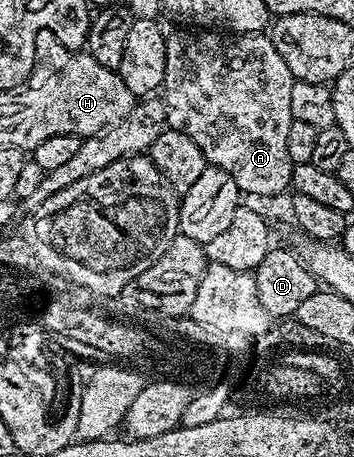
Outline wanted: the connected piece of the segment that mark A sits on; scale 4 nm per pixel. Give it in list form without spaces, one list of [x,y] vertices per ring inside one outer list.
[[[182,27],[179,33],[173,34],[171,32],[167,36],[164,79],[160,90],[162,102],[166,104],[166,125],[184,135],[188,135],[188,139],[192,139],[192,143],[196,143],[196,147],[200,147],[206,162],[215,169],[228,171],[228,175],[232,175],[236,187],[243,194],[251,193],[254,197],[274,197],[277,193],[282,193],[285,189],[289,190],[291,188],[290,180],[292,179],[295,163],[288,155],[288,127],[295,120],[292,115],[292,87],[294,82],[292,71],[288,71],[288,63],[284,63],[280,51],[276,51],[276,47],[271,43],[269,36],[260,33],[191,31],[186,27]]]

